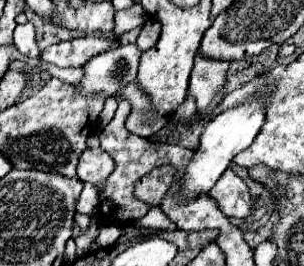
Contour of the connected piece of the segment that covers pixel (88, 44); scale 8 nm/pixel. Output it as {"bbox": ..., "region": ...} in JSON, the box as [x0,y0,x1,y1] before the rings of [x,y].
{"bbox":[41,35,115,67],"region":[[[85,35],[79,39],[71,39],[71,41],[47,47],[41,53],[41,59],[55,63],[59,67],[83,67],[93,55],[111,49],[113,43],[115,43],[115,37]]]}

